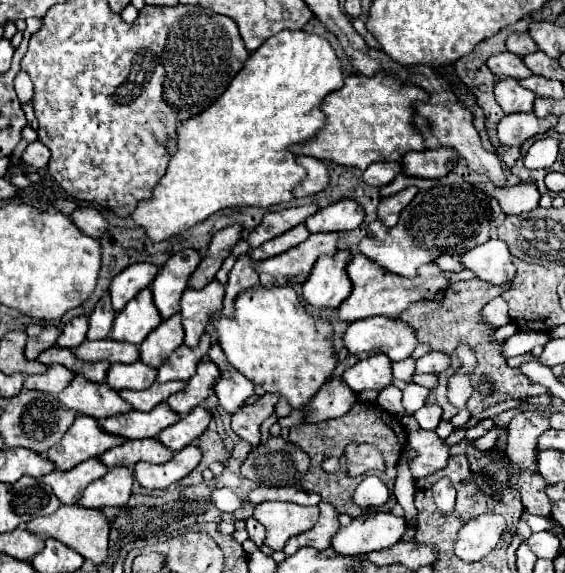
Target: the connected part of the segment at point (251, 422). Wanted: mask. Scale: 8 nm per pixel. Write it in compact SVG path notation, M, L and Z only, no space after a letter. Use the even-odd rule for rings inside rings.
M263 394L255 404L243 406L231 420L233 432L253 446L259 444L259 426L273 414L277 400L279 394Z

